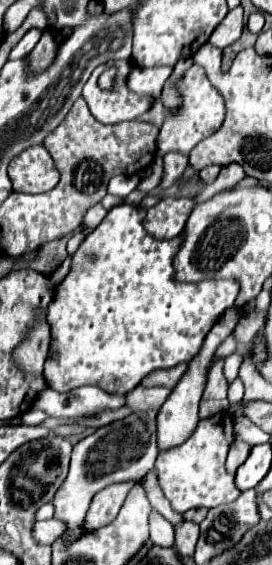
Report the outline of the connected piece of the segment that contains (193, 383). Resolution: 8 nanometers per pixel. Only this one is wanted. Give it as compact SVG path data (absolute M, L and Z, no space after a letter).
M231 308L231 310L227 310L223 314L223 318L207 334L205 344L203 344L201 352L197 354L195 362L189 364L187 372L183 374L183 378L179 380L179 384L175 386L175 390L171 392L167 402L159 408L159 416L157 416L157 442L159 442L159 450L171 450L171 448L181 446L193 434L193 430L197 428L197 422L199 422L199 414L197 412L199 412L199 400L201 400L201 394L203 394L203 386L205 386L205 380L207 380L207 364L211 362L217 346L233 332L233 328L237 326L241 316L243 316L243 310L239 310L239 308Z

